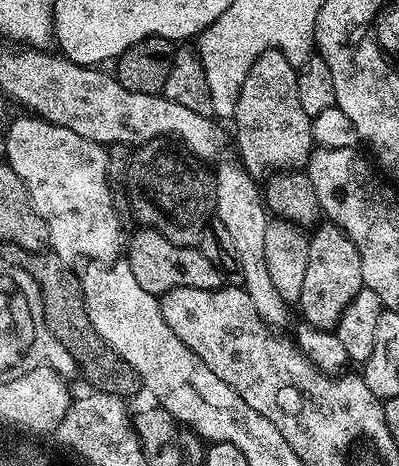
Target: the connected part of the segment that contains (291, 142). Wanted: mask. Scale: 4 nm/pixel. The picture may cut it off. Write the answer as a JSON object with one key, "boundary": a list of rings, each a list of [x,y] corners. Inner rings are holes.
{"boundary":[[[269,50],[266,54],[259,55],[255,64],[251,64],[241,85],[231,122],[232,125],[237,125],[237,146],[241,149],[239,161],[247,173],[254,176],[300,171],[308,163],[309,153],[315,148],[312,134],[313,119],[307,116],[307,112],[303,112],[299,104],[297,70],[279,50]]]}

